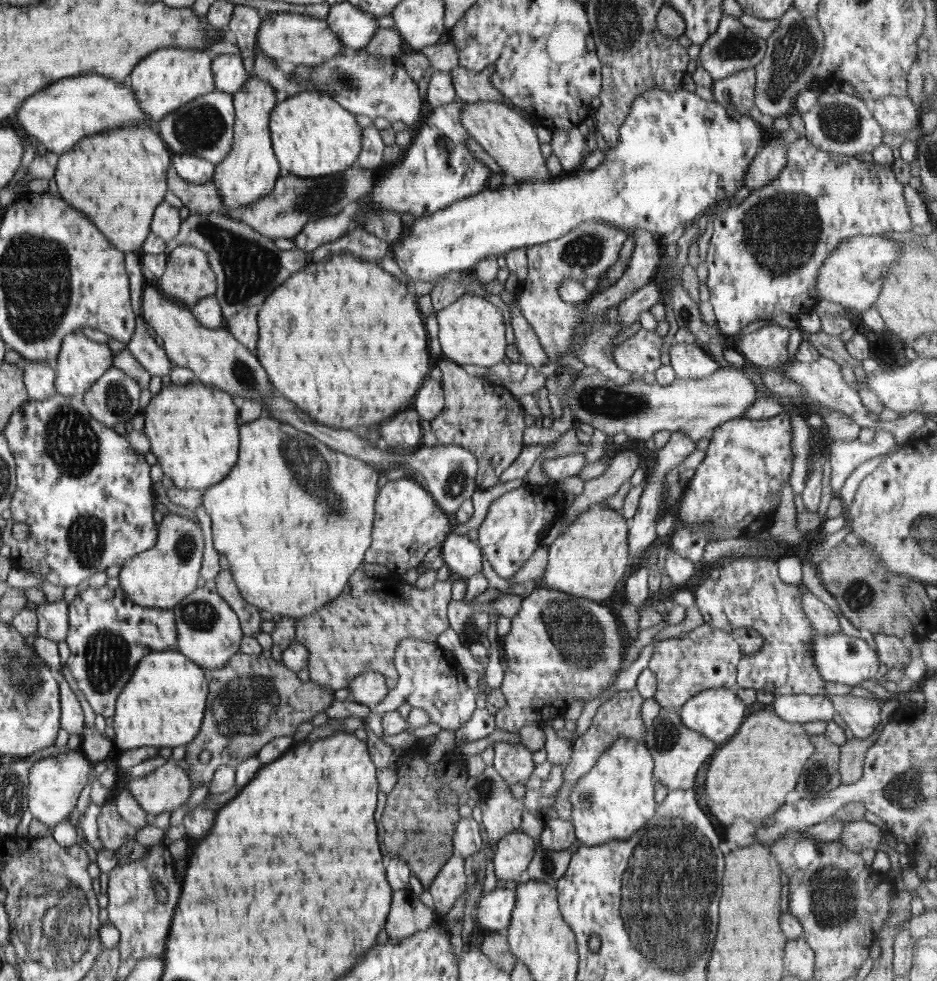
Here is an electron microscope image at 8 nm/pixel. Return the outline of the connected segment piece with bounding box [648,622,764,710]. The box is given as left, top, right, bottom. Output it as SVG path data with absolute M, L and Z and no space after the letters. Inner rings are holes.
M708 623L681 638L662 640L655 646L648 668L656 674L654 698L661 708L679 710L692 696L710 688L735 688L737 665L746 655L761 649L764 639L752 628L744 627L726 633Z

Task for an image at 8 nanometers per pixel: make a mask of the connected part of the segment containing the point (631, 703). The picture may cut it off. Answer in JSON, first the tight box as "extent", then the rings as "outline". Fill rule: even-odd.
{"extent":[555,690,647,820],"outline":[[[636,690],[619,691],[613,694],[611,699],[603,702],[597,709],[591,725],[582,736],[572,744],[572,761],[568,763],[566,769],[563,769],[564,782],[559,788],[555,808],[557,811],[556,818],[562,820],[571,820],[571,802],[569,799],[572,787],[579,781],[579,778],[586,774],[598,760],[598,757],[620,738],[628,738],[630,740],[644,741],[647,737],[647,729],[643,725],[641,717],[641,708],[645,698]]]}

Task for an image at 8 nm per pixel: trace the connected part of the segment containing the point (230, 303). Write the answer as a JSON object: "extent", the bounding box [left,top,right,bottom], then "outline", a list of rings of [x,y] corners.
{"extent":[166,212,311,320],"outline":[[[217,212],[190,213],[182,221],[178,234],[167,241],[166,253],[182,245],[198,248],[208,256],[208,264],[217,278],[214,295],[226,320],[247,306],[260,306],[277,286],[304,268],[306,260],[311,259],[308,251],[280,250],[273,239]]]}

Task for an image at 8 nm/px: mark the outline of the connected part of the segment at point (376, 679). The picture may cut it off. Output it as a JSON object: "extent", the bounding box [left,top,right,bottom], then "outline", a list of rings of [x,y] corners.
{"extent":[347,672,388,707],"outline":[[[378,672],[360,674],[350,681],[347,686],[349,690],[348,700],[353,700],[358,704],[373,707],[384,700],[388,694],[384,675]]]}

